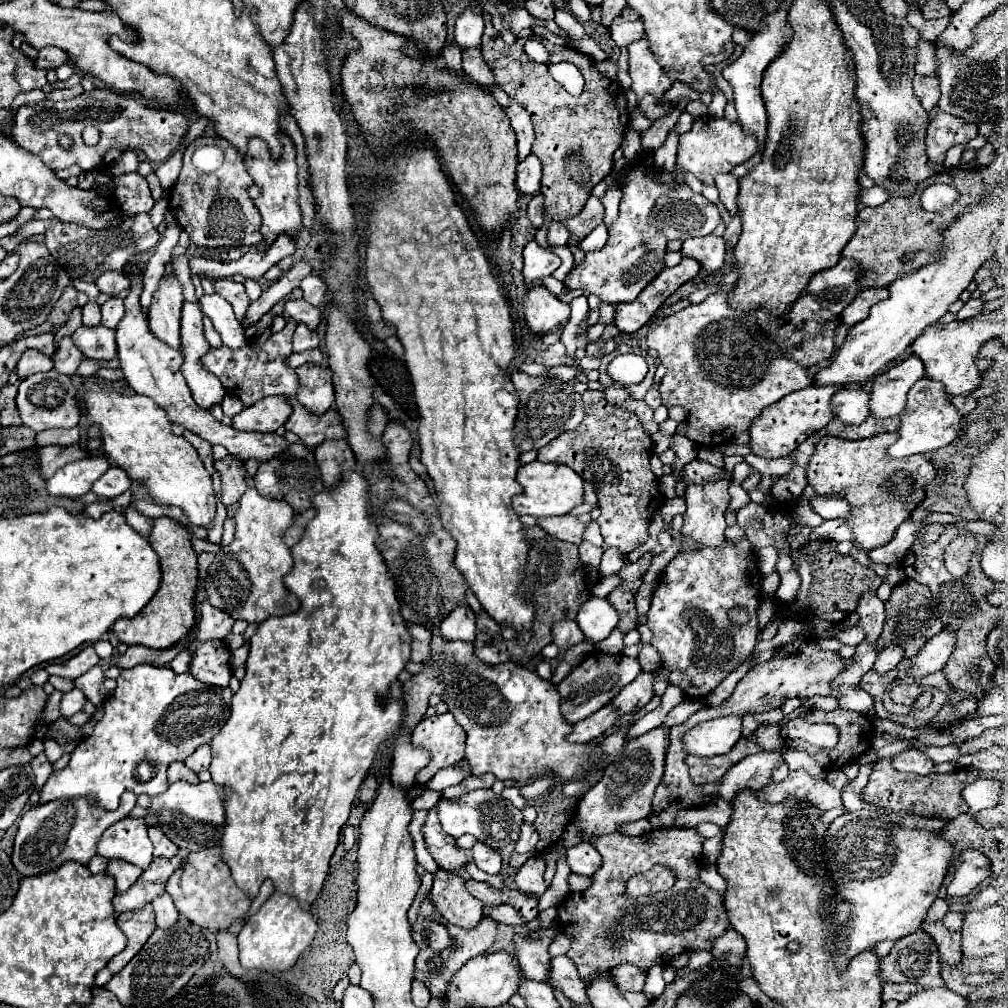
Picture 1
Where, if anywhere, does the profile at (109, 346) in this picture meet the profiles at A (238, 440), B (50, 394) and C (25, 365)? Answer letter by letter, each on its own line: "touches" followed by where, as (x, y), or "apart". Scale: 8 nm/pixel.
A: touches (116, 343)
B: apart
C: apart

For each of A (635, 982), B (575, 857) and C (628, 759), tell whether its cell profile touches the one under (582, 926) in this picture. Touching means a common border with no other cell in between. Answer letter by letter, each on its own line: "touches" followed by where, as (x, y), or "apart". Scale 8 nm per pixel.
A: touches (630, 963)
B: touches (598, 853)
C: touches (603, 834)

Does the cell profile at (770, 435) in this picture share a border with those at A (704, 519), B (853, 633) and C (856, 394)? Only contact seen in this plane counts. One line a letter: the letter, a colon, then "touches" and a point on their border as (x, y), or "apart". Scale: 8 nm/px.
A: apart
B: apart
C: touches (830, 402)

